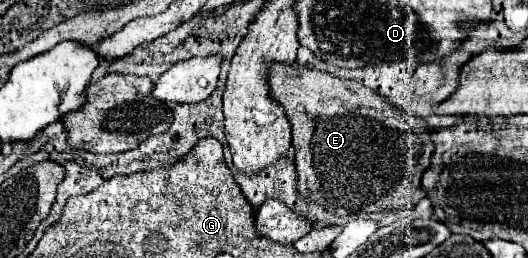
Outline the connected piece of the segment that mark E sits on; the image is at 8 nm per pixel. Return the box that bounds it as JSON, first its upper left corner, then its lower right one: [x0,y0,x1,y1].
[270,62,434,216]

